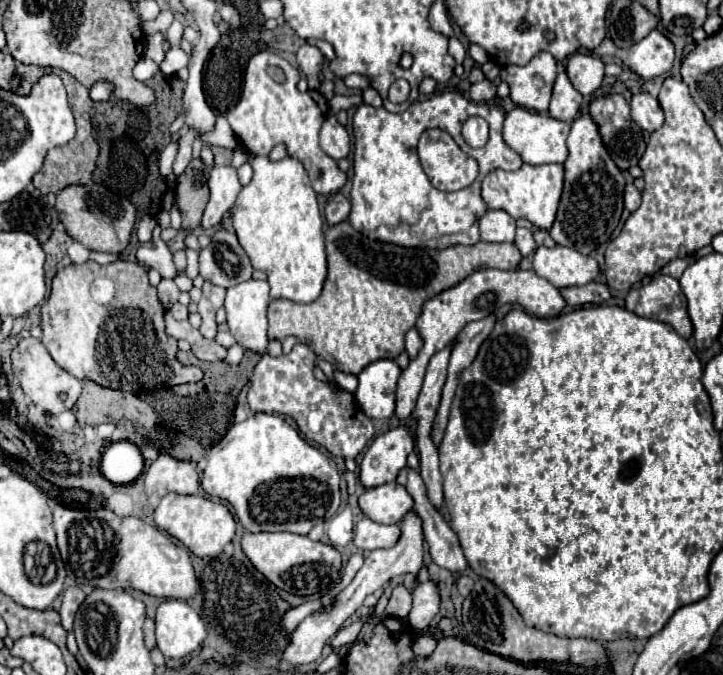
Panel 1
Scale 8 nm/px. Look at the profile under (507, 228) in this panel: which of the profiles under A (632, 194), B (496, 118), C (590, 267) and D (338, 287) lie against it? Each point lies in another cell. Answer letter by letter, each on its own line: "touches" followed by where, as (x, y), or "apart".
A: apart
B: touches (477, 224)
C: apart
D: touches (496, 242)

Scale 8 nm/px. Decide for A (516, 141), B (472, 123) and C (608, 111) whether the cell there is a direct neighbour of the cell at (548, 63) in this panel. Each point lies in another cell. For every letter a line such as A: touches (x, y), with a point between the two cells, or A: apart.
A: touches (531, 110)
B: apart
C: apart

